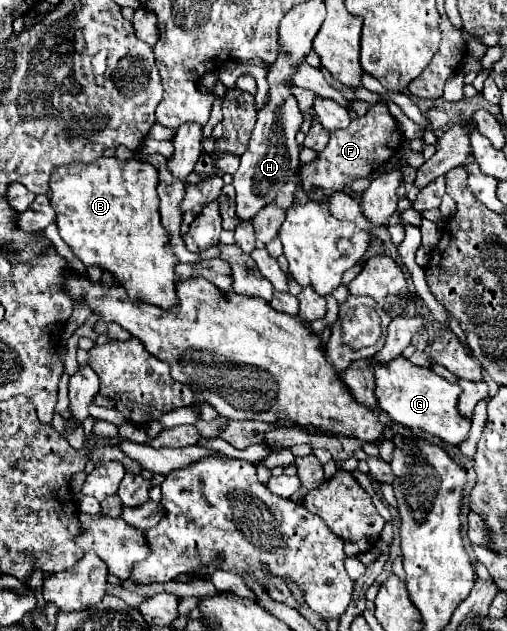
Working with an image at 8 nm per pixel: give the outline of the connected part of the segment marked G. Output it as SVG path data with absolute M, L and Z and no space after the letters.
M402 356L392 360L390 364L372 362L372 370L376 378L378 406L388 412L396 424L402 424L410 430L422 430L430 436L438 436L450 446L460 446L468 438L470 420L458 410L458 396L462 392L458 384L450 384L428 368L418 368Z

